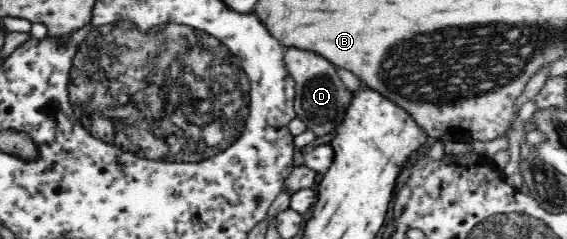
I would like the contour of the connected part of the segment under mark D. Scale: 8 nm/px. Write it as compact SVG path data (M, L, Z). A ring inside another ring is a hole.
M287 49L284 53L289 76L295 81L293 110L295 117L305 122L305 129L313 132L315 139L336 131L342 124L348 105L351 105L354 93L343 83L336 66L329 60L303 49Z

